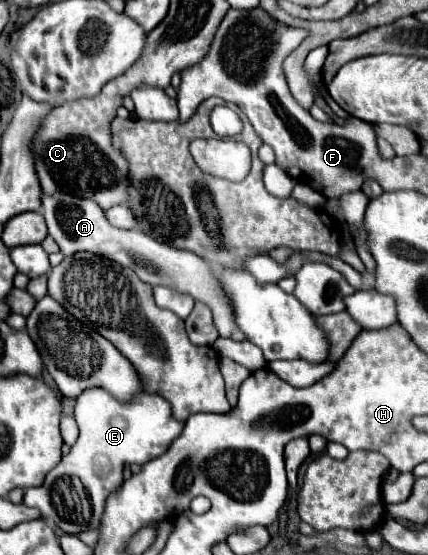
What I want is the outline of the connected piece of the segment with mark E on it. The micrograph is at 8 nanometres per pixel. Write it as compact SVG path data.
M87 389L77 397L75 421L79 425L79 439L69 455L47 473L41 487L27 489L23 497L27 507L39 509L43 519L55 521L69 535L99 529L107 497L123 483L123 467L129 463L147 463L163 455L185 425L173 417L171 403L159 395L139 393L131 403L121 405L103 389Z

